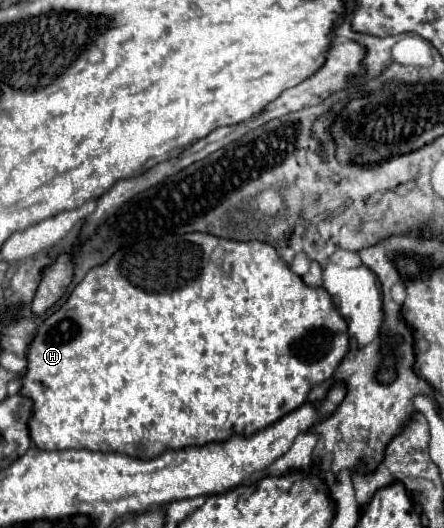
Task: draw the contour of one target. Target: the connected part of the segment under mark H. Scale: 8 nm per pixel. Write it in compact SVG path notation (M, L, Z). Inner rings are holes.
M190 232L190 234L174 234L174 236L164 236L160 240L154 240L154 242L138 242L134 244L132 248L122 248L118 250L110 262L102 264L102 266L96 266L94 270L90 270L90 274L86 274L86 278L74 288L74 292L70 294L68 302L56 310L54 314L50 314L38 328L36 332L36 338L32 340L30 344L30 350L28 350L28 372L22 380L22 394L32 398L34 402L34 408L32 408L32 418L30 418L30 436L34 440L34 444L40 448L40 450L92 450L92 452L118 452L118 454L126 454L126 456L132 456L132 458L140 458L140 460L150 460L150 458L156 458L160 454L164 454L166 450L180 450L180 448L188 448L188 446L202 446L202 444L208 444L208 442L224 442L228 440L232 434L242 434L242 436L250 436L274 422L278 422L284 414L296 410L298 406L302 406L302 402L306 402L308 398L308 392L312 390L312 386L316 384L324 384L328 382L338 364L342 362L342 358L348 354L350 350L350 336L348 336L348 326L346 326L346 320L338 314L338 310L334 308L332 304L332 298L330 294L324 290L324 288L310 288L304 284L304 280L294 274L290 270L290 266L280 260L278 252L266 244L266 242L234 242L234 240L224 240L224 238L218 238L218 236L212 236L212 234L202 234L202 232Z

